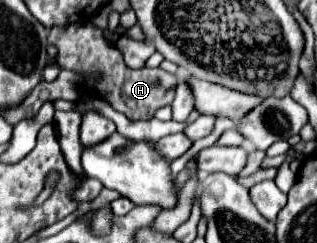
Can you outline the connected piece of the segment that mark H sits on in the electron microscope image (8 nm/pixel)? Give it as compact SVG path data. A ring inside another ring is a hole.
M68 24L68 26L54 26L48 32L48 42L58 48L56 62L74 72L102 72L102 80L88 80L86 88L92 92L98 92L96 96L106 98L110 106L122 114L126 114L130 120L150 120L154 116L154 110L166 104L172 104L174 92L176 92L176 76L164 72L162 68L140 68L132 70L126 68L122 54L104 40L102 30L94 24Z

